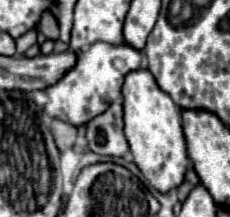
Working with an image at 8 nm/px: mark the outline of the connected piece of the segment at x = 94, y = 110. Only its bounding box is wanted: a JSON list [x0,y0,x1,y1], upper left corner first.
[45,42,141,126]

